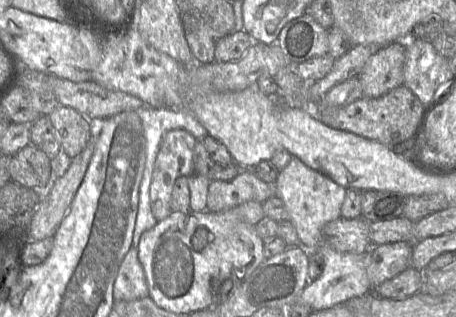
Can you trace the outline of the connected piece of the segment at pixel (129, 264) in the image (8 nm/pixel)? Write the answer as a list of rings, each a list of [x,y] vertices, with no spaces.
[[[131,246],[120,264],[114,282],[114,301],[132,301],[149,295],[143,266],[139,261],[138,247]]]

